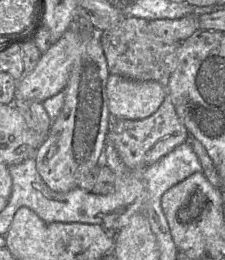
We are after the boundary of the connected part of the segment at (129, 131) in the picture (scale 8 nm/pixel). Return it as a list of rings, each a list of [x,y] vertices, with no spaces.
[[[167,95],[158,110],[151,116],[139,119],[119,119],[109,113],[106,142],[111,143],[122,162],[132,170],[143,169],[160,160],[177,146],[187,141],[190,134],[180,121],[175,107]]]

